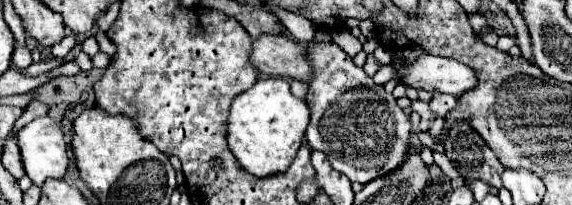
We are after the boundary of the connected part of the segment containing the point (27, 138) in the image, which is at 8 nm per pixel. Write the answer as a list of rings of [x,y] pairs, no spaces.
[[[35,118],[17,134],[23,166],[35,186],[43,186],[47,178],[63,178],[69,156],[59,124],[49,118]]]

